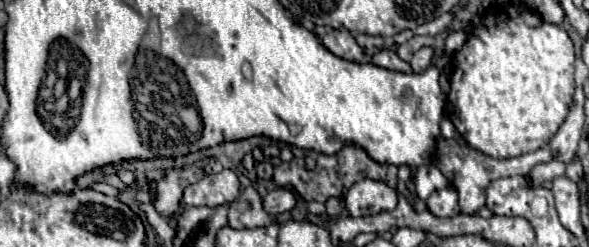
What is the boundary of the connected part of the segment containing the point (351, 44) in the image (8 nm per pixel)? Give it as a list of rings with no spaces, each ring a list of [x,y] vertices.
[[[330,31],[322,37],[322,45],[332,51],[334,55],[348,59],[348,61],[362,61],[364,53],[358,47],[356,39],[348,31]]]

